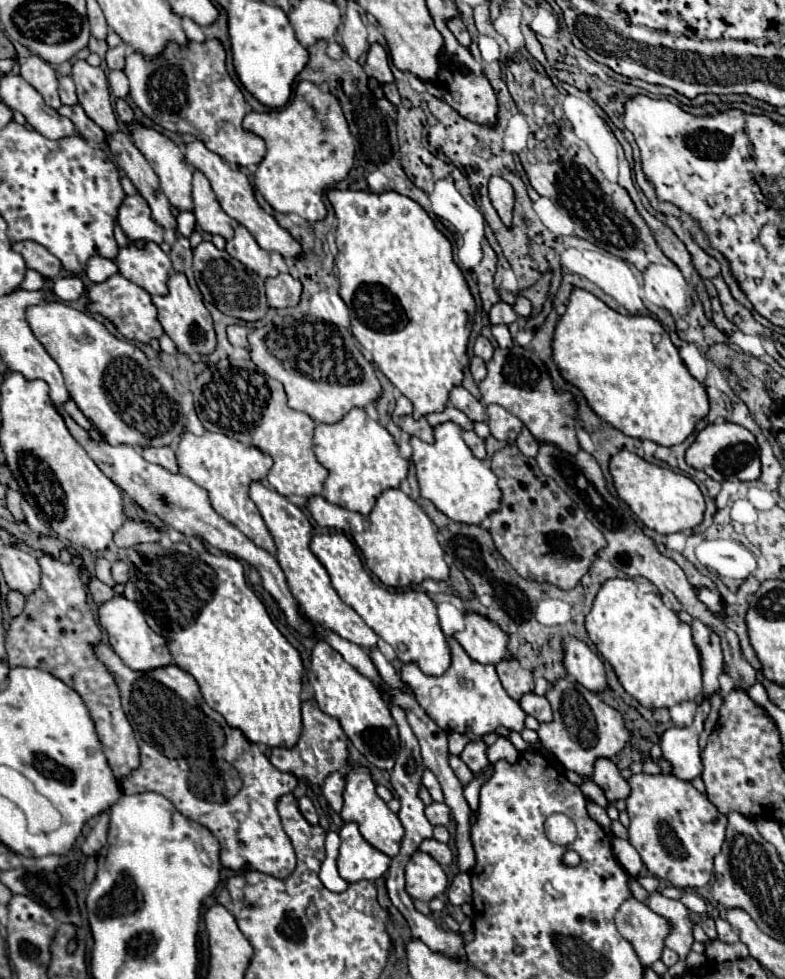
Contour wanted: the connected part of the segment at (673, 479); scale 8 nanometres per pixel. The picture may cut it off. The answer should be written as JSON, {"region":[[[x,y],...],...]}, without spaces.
{"region":[[[621,450],[619,454],[615,454],[611,458],[609,470],[613,474],[619,496],[629,504],[635,516],[643,520],[647,528],[657,530],[659,534],[673,534],[673,532],[693,530],[697,524],[703,522],[705,500],[699,486],[691,478],[671,468],[649,464],[641,456],[631,454],[629,450]]]}

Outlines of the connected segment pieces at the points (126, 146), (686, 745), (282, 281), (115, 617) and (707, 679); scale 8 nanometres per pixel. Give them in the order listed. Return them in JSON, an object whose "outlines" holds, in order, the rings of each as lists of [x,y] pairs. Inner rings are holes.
{"outlines":[[[[117,132],[107,138],[111,148],[111,160],[121,166],[121,170],[129,176],[141,198],[149,204],[151,216],[165,230],[177,234],[177,220],[171,212],[171,204],[159,186],[159,178],[145,160],[145,156],[133,146],[125,132]]],[[[697,712],[697,718],[691,726],[673,726],[661,736],[663,758],[673,764],[673,774],[683,780],[693,780],[701,774],[703,764],[699,756],[699,734],[703,730],[703,720],[709,712]],[[701,716],[701,718],[699,718]]],[[[277,274],[265,280],[267,302],[273,308],[287,308],[295,306],[301,296],[301,284],[291,274]]],[[[115,596],[111,602],[105,602],[103,606],[99,606],[99,622],[109,634],[111,648],[129,668],[139,672],[151,672],[151,670],[167,668],[173,664],[167,642],[149,628],[141,608],[135,602],[127,600],[125,596]]],[[[693,618],[691,622],[691,630],[703,662],[703,696],[711,696],[715,690],[719,690],[719,674],[723,666],[721,640],[709,626],[705,626],[697,618]]]]}

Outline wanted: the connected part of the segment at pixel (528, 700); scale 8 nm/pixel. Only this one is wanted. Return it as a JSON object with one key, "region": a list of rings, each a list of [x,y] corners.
{"region":[[[527,692],[527,694],[523,694],[523,698],[519,702],[521,702],[521,708],[527,714],[535,716],[539,722],[551,722],[551,706],[545,696],[537,696],[535,692]]]}

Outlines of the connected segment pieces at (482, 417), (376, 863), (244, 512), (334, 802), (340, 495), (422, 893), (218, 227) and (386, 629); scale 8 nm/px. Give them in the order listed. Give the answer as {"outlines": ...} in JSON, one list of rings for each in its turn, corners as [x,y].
{"outlines":[[[[457,386],[457,388],[451,392],[449,402],[451,402],[451,406],[459,408],[461,412],[465,412],[465,414],[467,414],[471,420],[475,420],[475,422],[487,422],[487,420],[489,420],[489,418],[487,418],[487,408],[485,408],[469,390],[465,390],[463,386]]],[[[349,822],[341,828],[341,848],[337,858],[339,876],[345,882],[359,882],[359,880],[377,880],[381,878],[391,858],[383,852],[375,850],[359,832],[355,822]]],[[[185,432],[177,446],[177,462],[179,462],[179,472],[183,476],[191,478],[197,486],[209,492],[209,500],[215,512],[219,512],[225,520],[237,526],[253,544],[257,544],[259,548],[271,554],[277,554],[273,536],[269,534],[257,506],[249,498],[249,484],[263,482],[269,468],[273,466],[273,458],[269,454],[261,452],[255,446],[247,446],[239,440],[233,440],[225,434],[205,432],[203,436],[195,436],[191,432]]],[[[335,772],[335,774],[325,778],[325,782],[323,782],[323,796],[327,798],[327,802],[331,804],[331,808],[335,812],[341,812],[341,806],[343,806],[341,792],[343,790],[345,790],[345,774],[343,772]]],[[[353,408],[335,424],[317,424],[313,450],[317,460],[329,470],[323,484],[323,496],[329,502],[359,514],[369,514],[385,488],[397,488],[399,482],[407,478],[409,462],[399,454],[393,436],[363,408]]],[[[417,850],[407,868],[405,868],[405,878],[407,878],[407,892],[411,898],[429,902],[435,896],[441,896],[447,890],[447,876],[439,862],[435,862],[429,854],[423,854]]],[[[201,170],[193,172],[193,202],[195,202],[193,214],[197,218],[197,224],[205,232],[221,234],[225,240],[231,238],[237,226],[237,220],[225,214],[225,210],[221,208],[221,204],[215,198],[215,192],[211,190],[211,184],[207,182]]],[[[341,532],[313,536],[311,552],[327,568],[331,584],[339,594],[339,598],[345,604],[349,604],[365,620],[365,624],[371,630],[375,630],[375,634],[381,636],[381,640],[389,642],[395,648],[397,658],[401,662],[415,662],[425,674],[431,676],[439,676],[451,666],[451,650],[447,644],[447,636],[439,626],[437,606],[425,592],[419,590],[397,592],[373,582],[371,574],[365,570],[359,558],[357,548]]]]}

